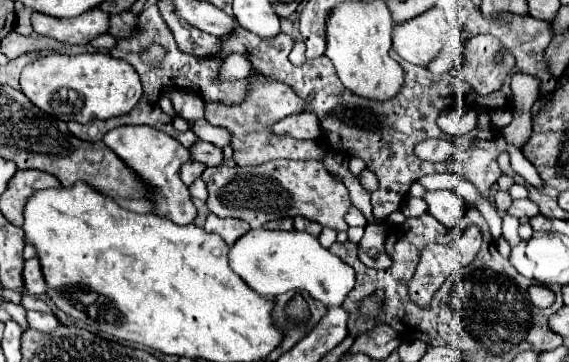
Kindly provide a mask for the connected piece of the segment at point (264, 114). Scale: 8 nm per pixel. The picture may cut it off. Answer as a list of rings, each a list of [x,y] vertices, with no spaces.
[[[267,77],[253,79],[249,95],[237,107],[227,107],[221,103],[205,103],[205,119],[211,125],[227,127],[233,133],[231,147],[235,151],[233,159],[237,161],[237,165],[263,165],[273,159],[321,161],[325,157],[325,151],[315,141],[299,141],[299,139],[291,139],[291,137],[279,137],[269,131],[271,123],[275,123],[287,115],[301,113],[301,111],[305,111],[305,103],[297,97],[297,93],[291,87],[287,87],[285,83],[279,83],[279,81],[273,81]]]

